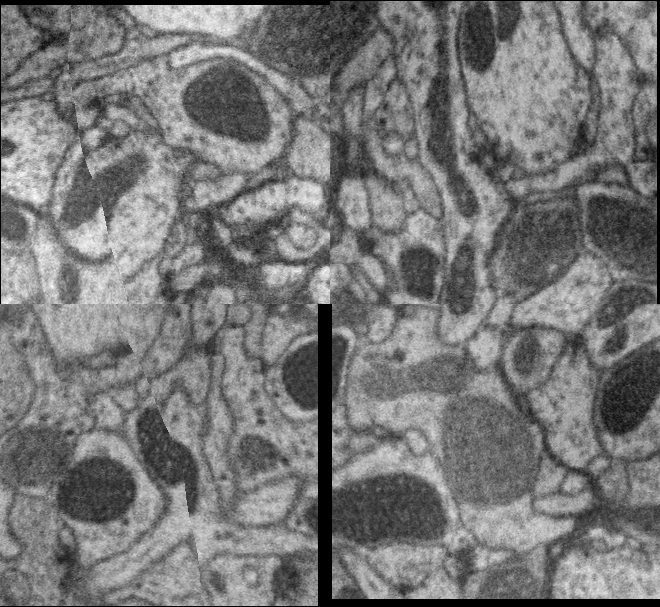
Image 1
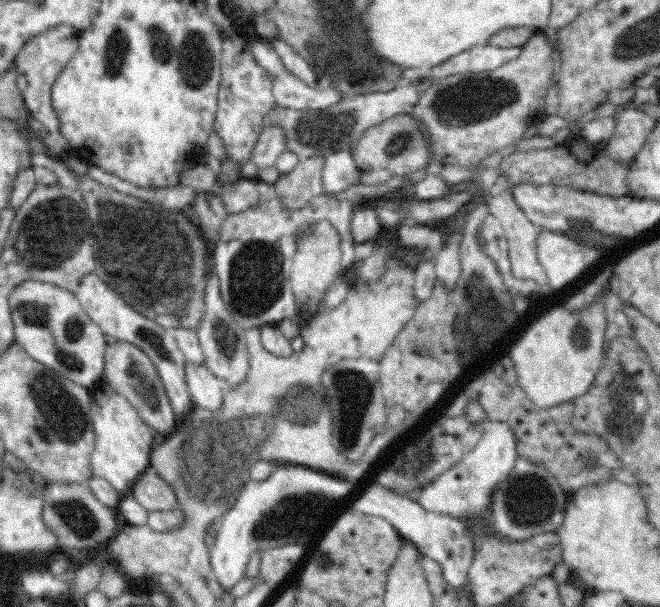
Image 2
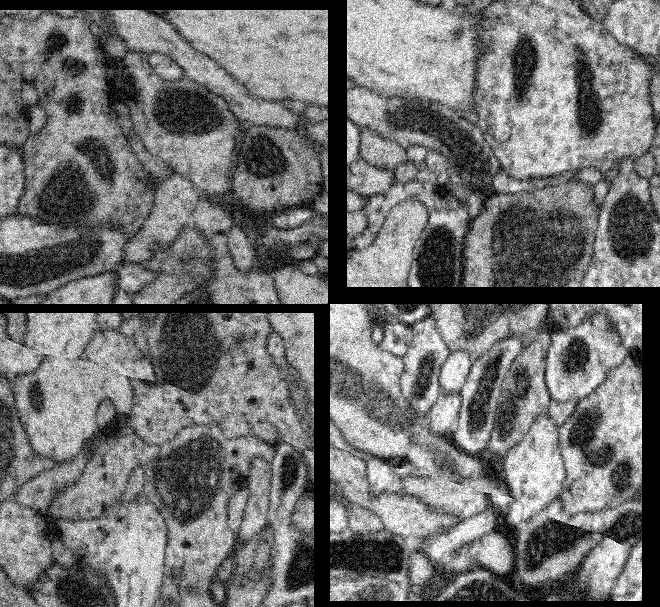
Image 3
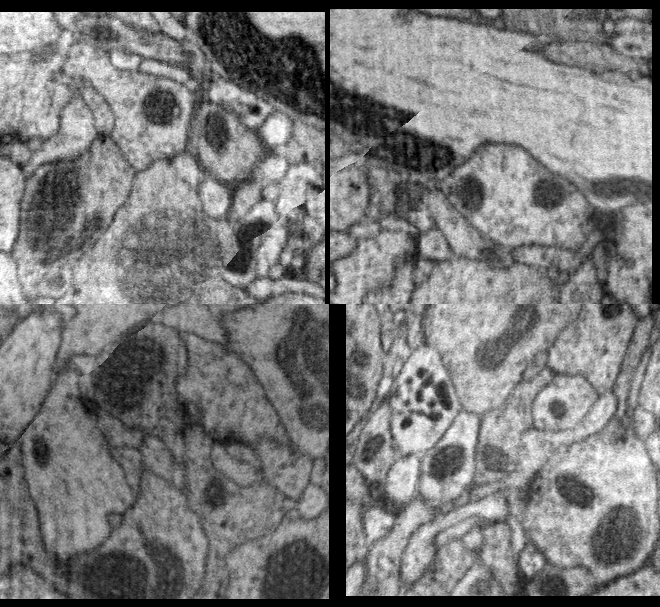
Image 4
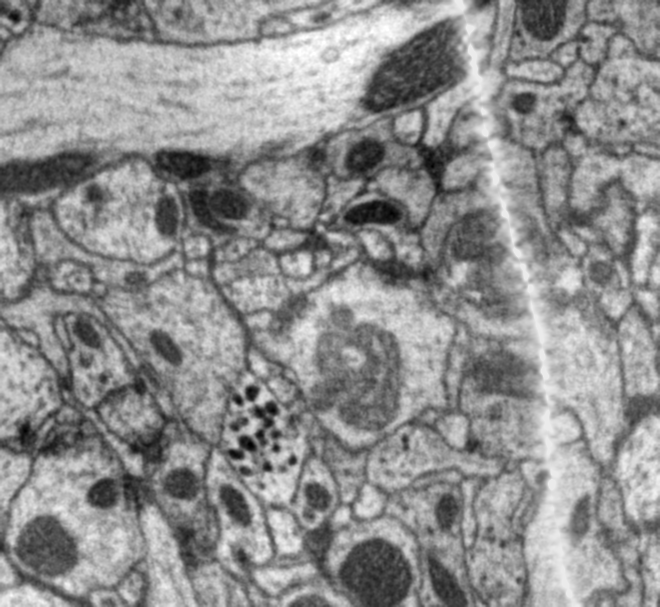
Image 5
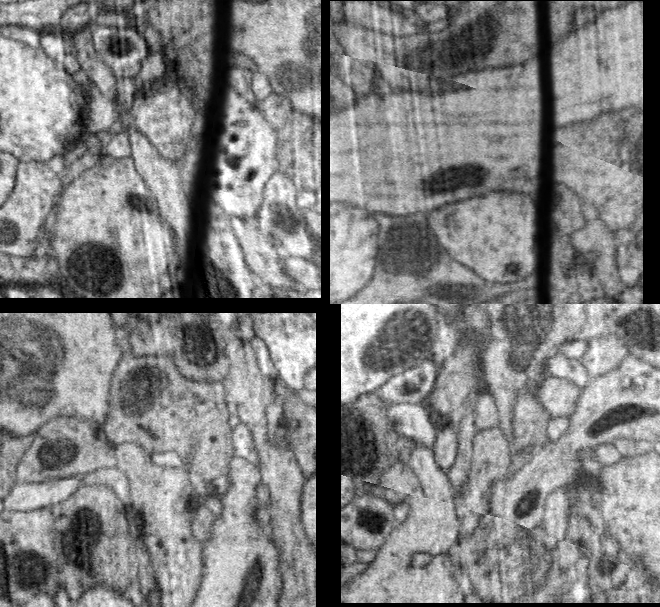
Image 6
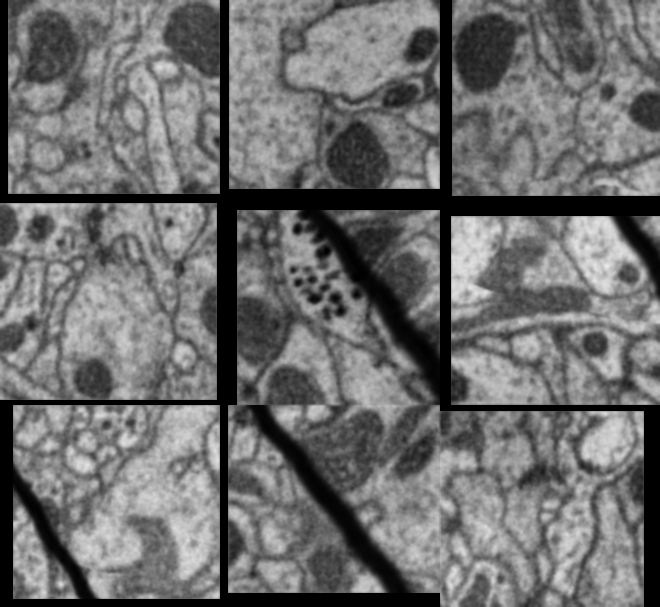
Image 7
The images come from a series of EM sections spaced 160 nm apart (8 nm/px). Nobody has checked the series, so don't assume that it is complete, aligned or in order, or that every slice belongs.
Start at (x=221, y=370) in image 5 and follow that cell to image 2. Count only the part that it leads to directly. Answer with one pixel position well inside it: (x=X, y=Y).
(x=152, y=257)

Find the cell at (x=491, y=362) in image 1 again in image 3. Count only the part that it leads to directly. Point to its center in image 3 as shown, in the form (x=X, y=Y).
(x=444, y=417)

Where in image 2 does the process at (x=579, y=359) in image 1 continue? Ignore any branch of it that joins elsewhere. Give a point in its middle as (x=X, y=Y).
(x=124, y=439)

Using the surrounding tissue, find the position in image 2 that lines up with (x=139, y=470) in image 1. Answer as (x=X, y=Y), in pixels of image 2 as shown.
(x=483, y=472)

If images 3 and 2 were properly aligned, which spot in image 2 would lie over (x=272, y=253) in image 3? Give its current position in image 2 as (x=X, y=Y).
(x=420, y=230)

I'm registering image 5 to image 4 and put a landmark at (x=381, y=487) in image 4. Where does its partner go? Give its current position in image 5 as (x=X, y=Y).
(x=292, y=511)

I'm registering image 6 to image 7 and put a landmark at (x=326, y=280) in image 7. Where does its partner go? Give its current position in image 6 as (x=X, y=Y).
(x=241, y=182)

